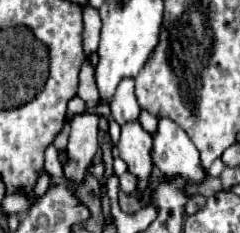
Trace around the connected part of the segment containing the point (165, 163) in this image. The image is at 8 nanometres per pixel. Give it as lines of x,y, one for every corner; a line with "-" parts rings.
167,118
159,120
159,130
153,136
153,164
167,178
181,176
187,184
201,184
209,176
189,136

